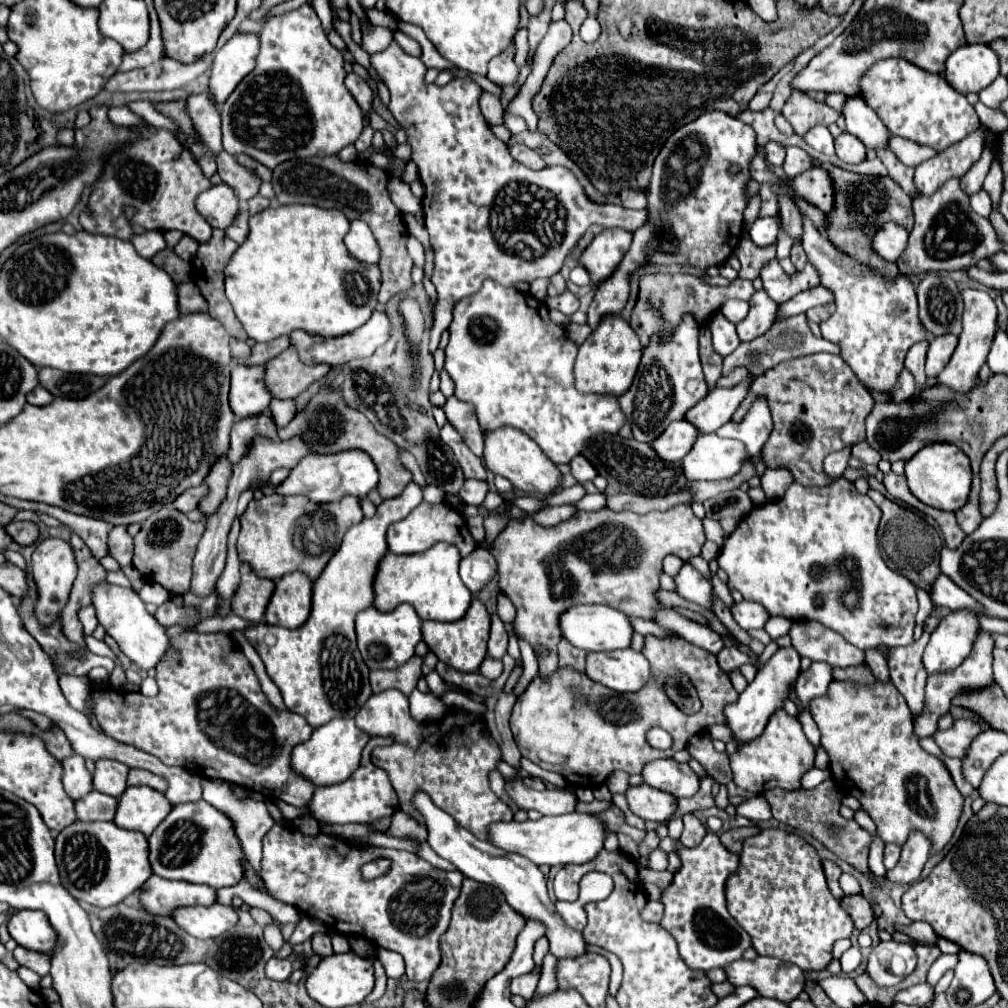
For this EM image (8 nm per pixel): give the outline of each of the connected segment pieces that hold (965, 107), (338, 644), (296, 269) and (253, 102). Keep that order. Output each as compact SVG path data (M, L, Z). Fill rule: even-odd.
M886 58L886 60L874 62L860 80L860 98L880 116L880 120L888 126L888 130L894 136L908 138L922 146L930 146L936 152L946 150L948 146L954 146L956 142L960 142L960 138L966 138L968 134L972 134L972 130L976 130L976 126L980 126L978 114L974 106L968 104L966 96L954 92L940 74L922 70L920 66L914 66L912 62L908 62L906 58Z
M410 482L398 498L384 500L372 518L364 518L344 534L338 552L312 586L312 612L304 626L288 630L258 622L244 630L244 638L256 648L268 676L280 688L286 708L304 716L312 728L332 718L354 718L372 696L368 666L356 648L354 618L360 610L372 606L372 580L380 558L388 550L388 526L406 518L420 502L422 488Z
M290 204L268 208L250 216L250 234L242 246L234 252L226 266L226 298L230 300L236 318L244 326L246 334L258 342L270 342L282 334L304 328L310 334L342 336L362 324L366 324L376 310L376 296L380 290L380 266L364 266L348 254L344 236L348 234L348 218L340 210L324 210L308 204ZM360 274L368 286L356 286L346 282L346 276Z
M304 4L298 10L272 18L260 32L260 44L256 68L240 80L236 90L220 106L224 150L230 154L248 154L272 170L290 158L330 156L354 144L364 130L364 112L344 86L346 70L342 52L330 44L314 8Z

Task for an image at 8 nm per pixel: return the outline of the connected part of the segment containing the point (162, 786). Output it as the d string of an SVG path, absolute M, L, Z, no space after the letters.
M132 768L130 774L128 774L128 786L150 786L154 790L160 790L164 792L168 786L166 786L166 780L148 772L148 770L138 770L138 768Z

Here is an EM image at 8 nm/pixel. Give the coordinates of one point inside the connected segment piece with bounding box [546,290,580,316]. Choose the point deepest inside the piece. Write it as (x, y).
(567, 302)

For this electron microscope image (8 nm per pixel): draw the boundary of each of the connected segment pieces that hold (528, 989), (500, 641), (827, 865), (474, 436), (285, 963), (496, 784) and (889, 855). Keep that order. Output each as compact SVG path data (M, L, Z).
M524 974L524 976L518 976L510 982L510 992L512 994L520 994L528 1000L530 994L534 994L536 990L536 984L538 984L538 974Z
M492 614L490 620L492 620L492 626L490 626L490 640L488 640L488 656L500 660L506 654L508 632L498 614Z
M824 860L822 862L822 866L824 866L824 874L826 874L826 882L828 882L828 888L830 888L830 892L840 900L844 894L842 894L842 890L840 890L840 886L838 886L838 878L840 878L840 868L832 862L832 860Z
M452 396L444 404L444 412L446 412L448 422L464 438L464 444L476 456L482 456L482 450L484 450L484 434L482 434L482 430L478 426L478 420L476 420L476 414L474 414L472 404L462 402L456 396Z
M272 956L270 962L266 964L266 976L272 980L288 980L290 974L294 970L294 962L292 958L278 958Z
M492 770L492 772L490 772L490 788L492 788L506 804L510 804L510 808L514 808L514 812L518 810L518 808L510 802L510 798L506 796L506 792L504 792L504 778L502 778L502 774L500 774L498 770Z
M886 844L884 849L884 866L887 870L894 868L901 854L901 847L897 844Z

